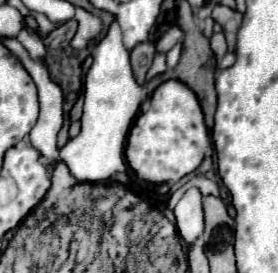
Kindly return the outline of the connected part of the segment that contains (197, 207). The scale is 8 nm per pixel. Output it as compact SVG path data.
M189 189L183 199L175 207L175 225L179 237L187 243L193 245L197 237L203 233L203 197L199 189Z

